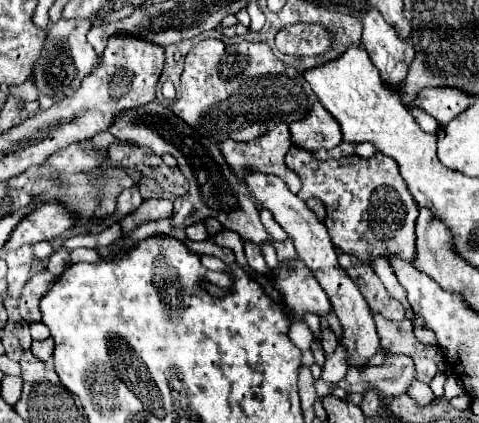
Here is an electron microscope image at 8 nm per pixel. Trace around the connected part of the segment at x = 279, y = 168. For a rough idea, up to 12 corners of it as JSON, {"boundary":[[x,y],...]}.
{"boundary":[[287,124],[251,142],[221,142],[237,178],[245,168],[275,174],[293,194],[301,180],[285,166]]}

